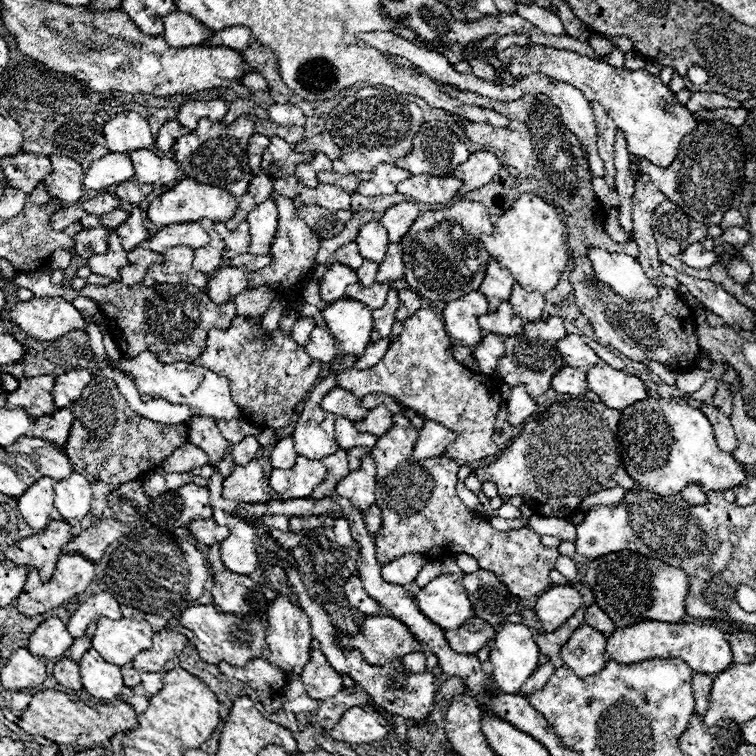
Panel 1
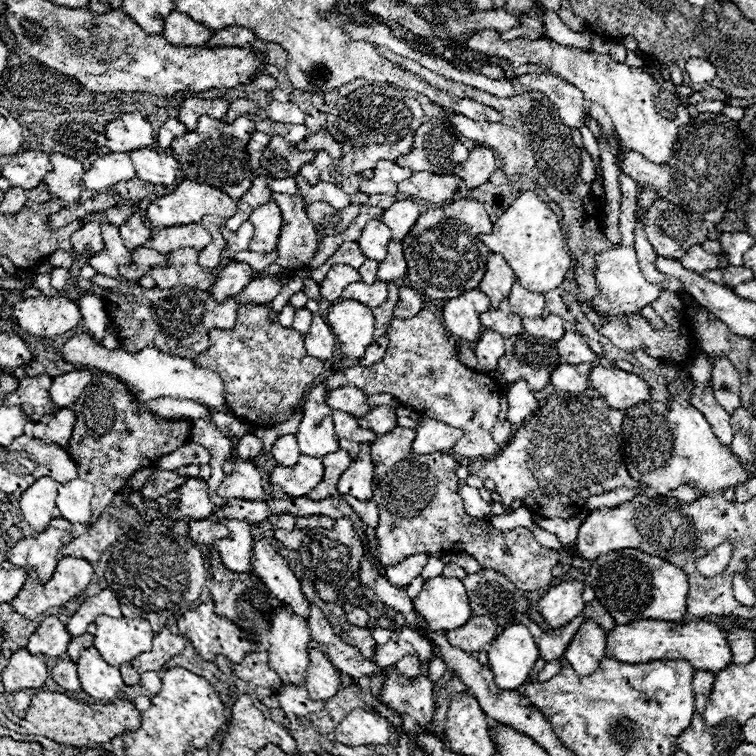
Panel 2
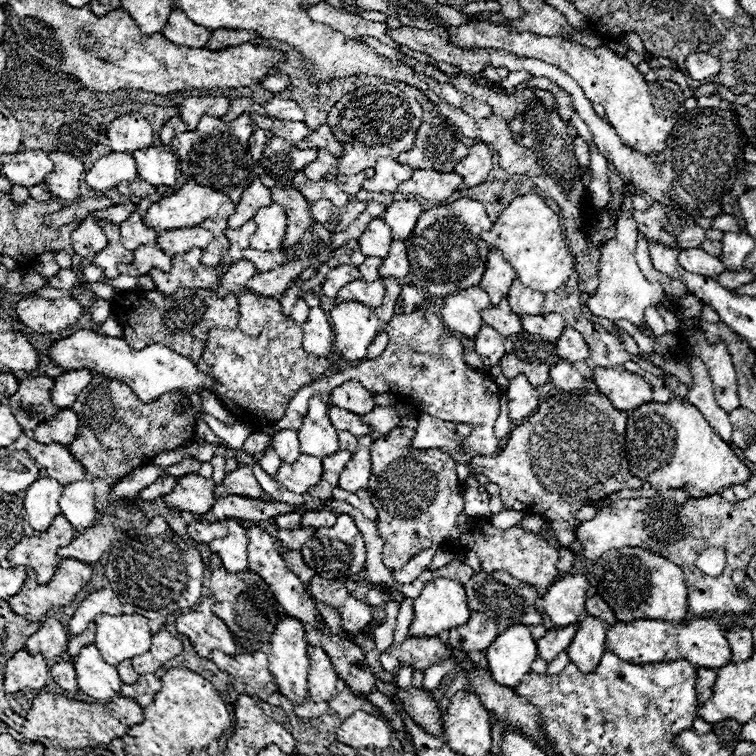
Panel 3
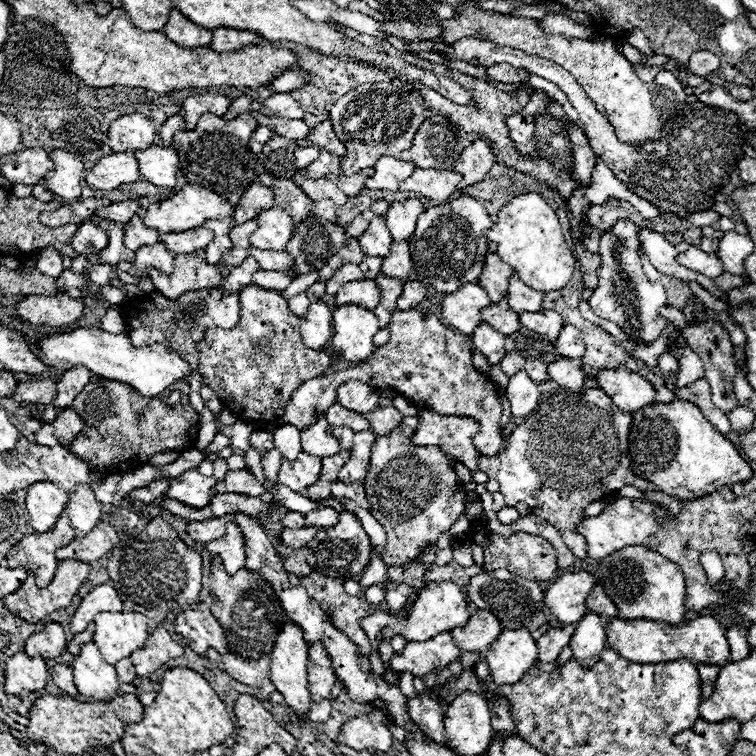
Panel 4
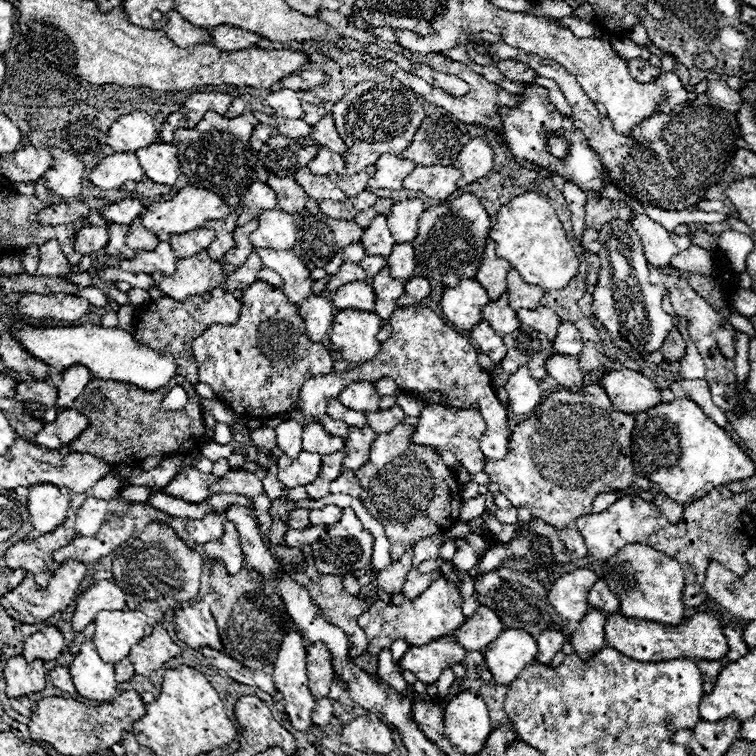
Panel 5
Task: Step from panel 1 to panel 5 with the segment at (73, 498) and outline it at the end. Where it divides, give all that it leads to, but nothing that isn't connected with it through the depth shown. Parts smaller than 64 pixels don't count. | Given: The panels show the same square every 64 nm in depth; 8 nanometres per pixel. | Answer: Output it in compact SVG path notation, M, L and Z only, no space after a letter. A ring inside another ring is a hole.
M88 498L76 514L76 532L80 536L94 536L108 518L108 502L100 498Z

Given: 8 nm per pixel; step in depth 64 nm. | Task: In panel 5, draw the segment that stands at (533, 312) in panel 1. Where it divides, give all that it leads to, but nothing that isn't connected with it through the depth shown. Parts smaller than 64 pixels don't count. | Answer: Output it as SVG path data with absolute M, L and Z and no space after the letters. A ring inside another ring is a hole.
M510 268L508 274L506 274L506 280L508 280L508 298L510 298L510 306L514 310L520 310L520 308L536 308L540 306L540 298L544 294L544 290L540 286L534 286L534 284L526 284L518 270Z

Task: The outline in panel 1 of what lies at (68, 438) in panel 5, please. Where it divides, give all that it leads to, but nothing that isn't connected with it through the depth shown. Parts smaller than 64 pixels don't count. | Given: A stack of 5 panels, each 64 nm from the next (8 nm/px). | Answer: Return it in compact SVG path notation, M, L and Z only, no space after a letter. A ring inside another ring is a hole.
M68 408L56 410L56 414L50 414L48 418L36 420L36 430L42 430L42 438L52 442L56 448L64 448L70 436L74 416Z

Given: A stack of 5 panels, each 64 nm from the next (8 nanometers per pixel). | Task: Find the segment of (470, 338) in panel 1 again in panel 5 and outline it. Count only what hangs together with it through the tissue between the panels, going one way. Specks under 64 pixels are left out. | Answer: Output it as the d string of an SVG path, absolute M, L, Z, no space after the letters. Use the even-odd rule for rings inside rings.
M474 278L460 280L454 288L442 292L442 314L460 330L472 330L482 320L482 308L490 302L486 290Z

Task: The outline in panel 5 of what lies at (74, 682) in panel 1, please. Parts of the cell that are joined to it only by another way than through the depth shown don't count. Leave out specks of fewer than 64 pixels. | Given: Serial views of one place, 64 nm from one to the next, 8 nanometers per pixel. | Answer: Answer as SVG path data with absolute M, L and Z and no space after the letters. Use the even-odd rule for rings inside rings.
M56 666L56 668L52 668L52 670L48 672L48 678L50 678L50 682L52 682L56 688L60 688L60 690L72 694L74 700L80 700L78 692L74 690L74 682L72 682L70 672L68 672L66 666Z

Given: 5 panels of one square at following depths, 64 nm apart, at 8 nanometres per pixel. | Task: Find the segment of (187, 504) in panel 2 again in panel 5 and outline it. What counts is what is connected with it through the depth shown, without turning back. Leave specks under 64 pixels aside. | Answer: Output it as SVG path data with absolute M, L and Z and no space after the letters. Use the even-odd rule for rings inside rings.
M184 468L180 474L176 474L176 478L172 478L172 482L164 488L164 492L170 496L178 496L186 502L198 504L210 496L208 486L212 482L218 482L218 476L202 474L196 468Z

